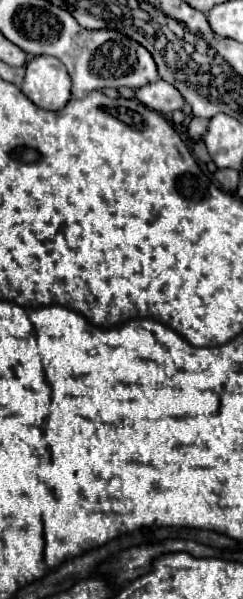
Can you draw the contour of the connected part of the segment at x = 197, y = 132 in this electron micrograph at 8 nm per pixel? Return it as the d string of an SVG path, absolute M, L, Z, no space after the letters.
M192 118L190 120L190 124L188 124L188 134L190 134L190 138L192 140L202 140L202 136L206 134L206 130L208 130L208 118Z

